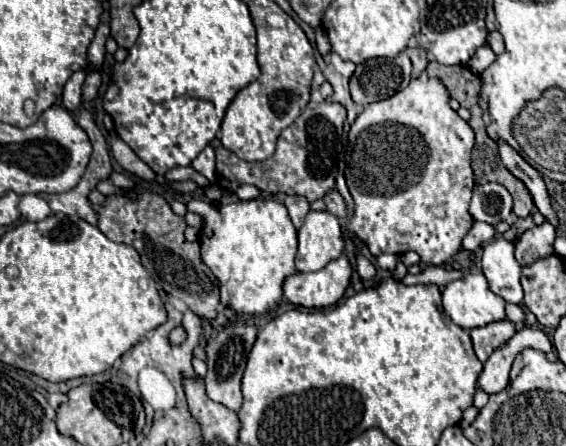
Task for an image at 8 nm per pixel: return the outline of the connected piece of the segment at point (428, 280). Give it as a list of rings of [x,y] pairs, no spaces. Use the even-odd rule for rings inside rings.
[[[426,266],[418,276],[412,276],[408,274],[402,282],[404,284],[436,284],[436,286],[446,286],[448,282],[460,278],[462,274],[458,270],[454,272],[448,272],[446,268],[442,266]]]

